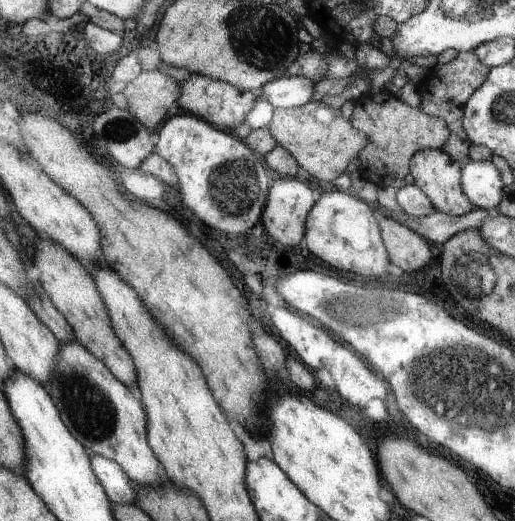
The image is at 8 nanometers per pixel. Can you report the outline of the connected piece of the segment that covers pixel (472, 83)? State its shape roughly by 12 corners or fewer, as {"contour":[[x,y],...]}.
{"contour":[[474,51],[438,64],[417,83],[420,109],[452,136],[441,149],[471,161],[465,105],[490,69]]}

